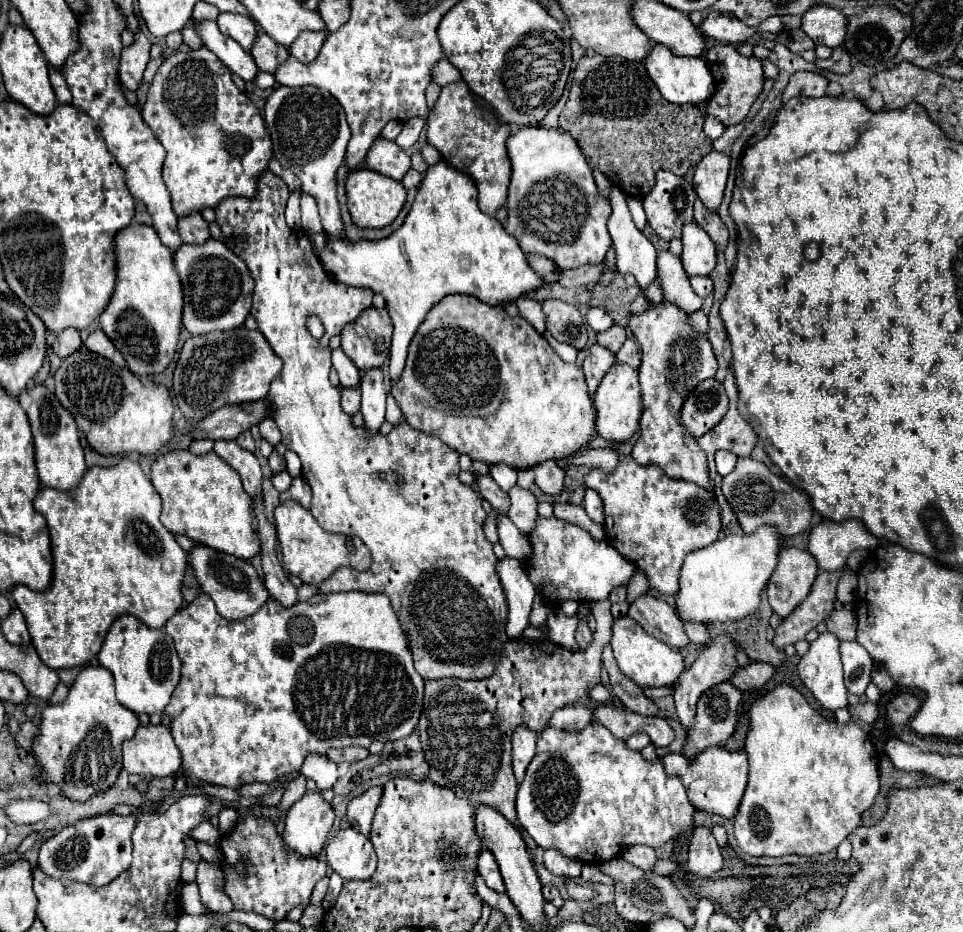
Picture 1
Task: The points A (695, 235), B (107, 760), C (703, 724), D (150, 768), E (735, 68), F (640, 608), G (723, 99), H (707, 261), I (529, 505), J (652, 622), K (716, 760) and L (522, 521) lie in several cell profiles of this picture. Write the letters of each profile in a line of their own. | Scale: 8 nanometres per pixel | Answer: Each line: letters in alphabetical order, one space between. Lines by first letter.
A H
B
C
D
E G
F J
I L
K

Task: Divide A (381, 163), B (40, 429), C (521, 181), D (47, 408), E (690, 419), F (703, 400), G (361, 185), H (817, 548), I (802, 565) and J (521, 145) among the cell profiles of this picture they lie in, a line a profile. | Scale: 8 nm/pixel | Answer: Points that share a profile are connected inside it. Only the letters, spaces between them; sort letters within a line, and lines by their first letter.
A
B D
C J
E F
G
H
I

